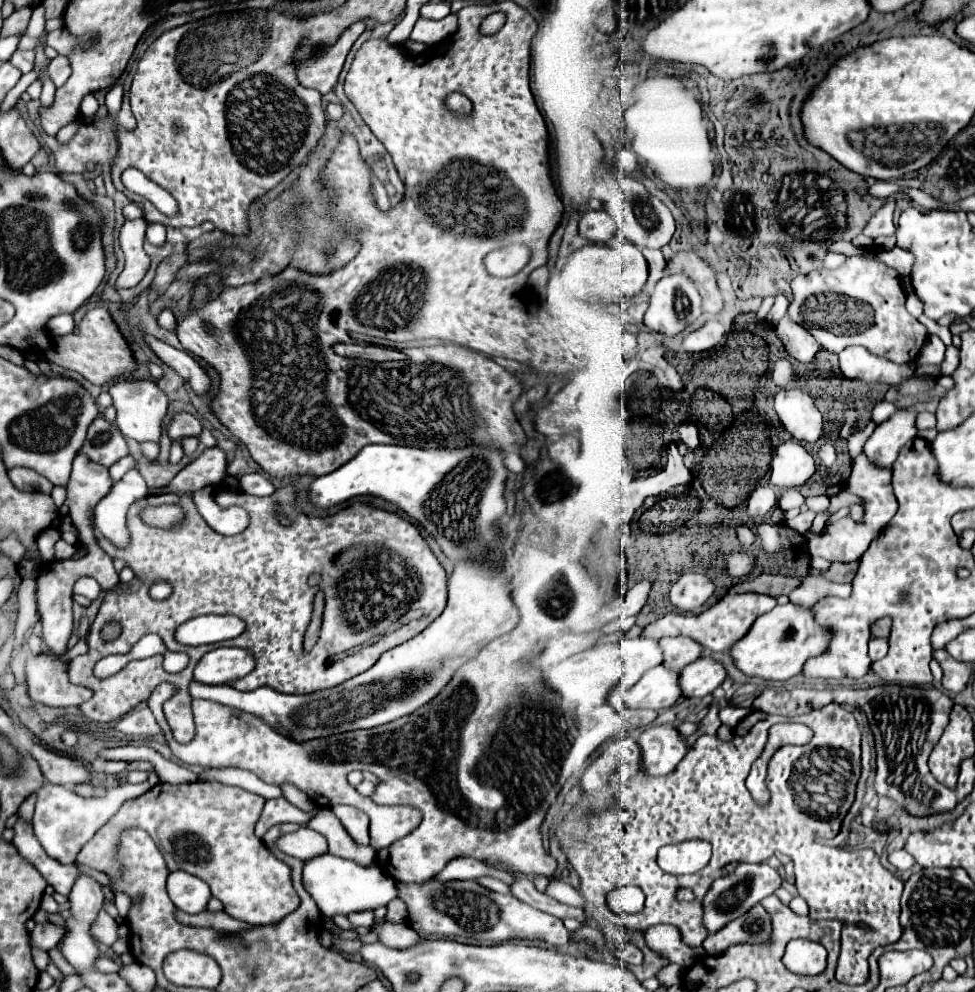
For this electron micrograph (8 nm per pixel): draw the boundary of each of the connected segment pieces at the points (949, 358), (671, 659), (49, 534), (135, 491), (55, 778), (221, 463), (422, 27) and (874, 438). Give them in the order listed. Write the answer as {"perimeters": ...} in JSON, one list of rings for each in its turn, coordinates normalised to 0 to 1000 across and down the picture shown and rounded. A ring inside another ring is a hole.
{"perimeters":[[[[977,348],[971,350],[969,356],[969,364],[967,364],[967,378],[975,378],[984,368],[984,352],[979,352]]],[[[678,642],[676,648],[682,658],[680,670],[692,676],[698,676],[703,670],[717,664],[721,658],[721,652],[707,642]]],[[[54,531],[46,533],[40,541],[38,541],[38,551],[40,551],[40,557],[42,557],[42,564],[44,568],[52,568],[56,561],[54,561],[54,549],[56,545],[63,541],[63,537]]],[[[132,475],[124,485],[120,485],[110,501],[106,501],[97,511],[99,533],[110,541],[118,551],[132,549],[132,535],[128,527],[130,513],[136,505],[149,501],[153,491],[143,475]]],[[[40,749],[34,753],[32,761],[40,769],[42,779],[46,781],[50,789],[65,791],[69,795],[77,795],[79,791],[91,789],[93,785],[93,777],[81,765],[56,759]]],[[[225,451],[210,453],[200,465],[188,471],[167,497],[200,497],[208,491],[223,489],[233,481],[233,459]]],[[[458,15],[452,21],[442,21],[442,19],[428,19],[424,31],[422,31],[422,39],[436,43],[436,45],[446,45],[454,39],[458,39],[463,33],[467,33],[469,29],[469,15]]],[[[920,412],[910,424],[899,428],[887,449],[887,459],[902,471],[914,471],[922,459],[922,453],[941,439],[938,422],[938,414]]]]}

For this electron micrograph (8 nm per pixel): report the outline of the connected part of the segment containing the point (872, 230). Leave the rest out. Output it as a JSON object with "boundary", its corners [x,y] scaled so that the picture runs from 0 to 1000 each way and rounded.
{"boundary":[[[910,203],[887,227],[885,237],[899,241],[904,237],[916,237],[918,235],[918,227],[916,227],[916,213],[918,213],[918,203]]]}

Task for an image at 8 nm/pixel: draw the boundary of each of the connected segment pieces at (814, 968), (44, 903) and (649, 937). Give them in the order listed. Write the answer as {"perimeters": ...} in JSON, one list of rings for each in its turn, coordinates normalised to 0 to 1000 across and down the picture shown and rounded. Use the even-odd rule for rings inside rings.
{"perimeters":[[[[813,947],[809,949],[803,963],[803,973],[811,981],[840,983],[848,975],[848,959],[842,955],[842,951],[830,947]]],[[[45,901],[43,904],[41,915],[50,920],[62,920],[66,917],[72,916],[72,910],[69,908],[65,912],[61,912],[53,902]]],[[[672,932],[666,934],[662,941],[662,951],[666,953],[668,959],[680,963],[682,969],[686,971],[694,971],[698,975],[707,975],[713,965],[723,963],[721,955],[705,955],[696,943],[696,939],[692,934],[686,932]]]]}

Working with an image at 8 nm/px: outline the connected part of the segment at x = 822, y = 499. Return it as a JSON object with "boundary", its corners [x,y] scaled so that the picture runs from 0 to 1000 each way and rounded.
{"boundary":[[[846,498],[828,501],[826,503],[826,508],[829,511],[829,513],[839,518],[840,516],[845,516],[846,514],[849,513],[851,509],[851,502]]]}

